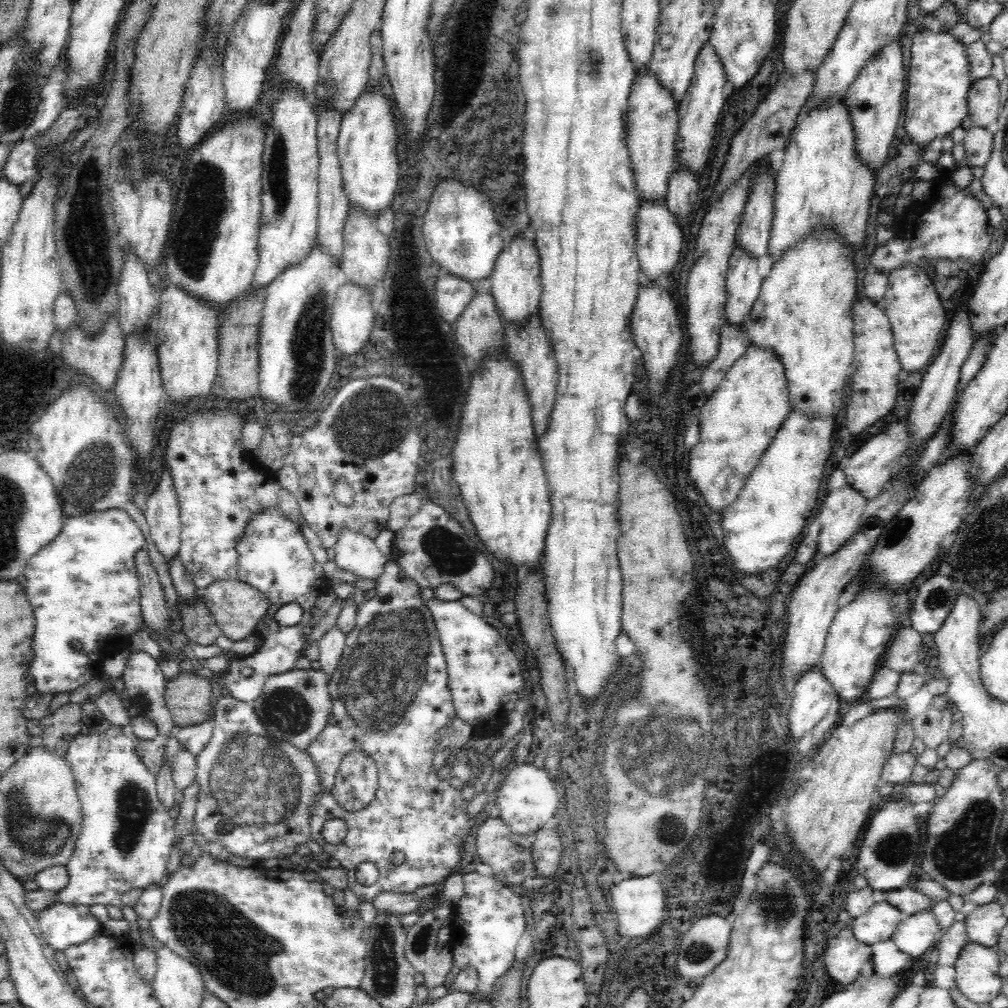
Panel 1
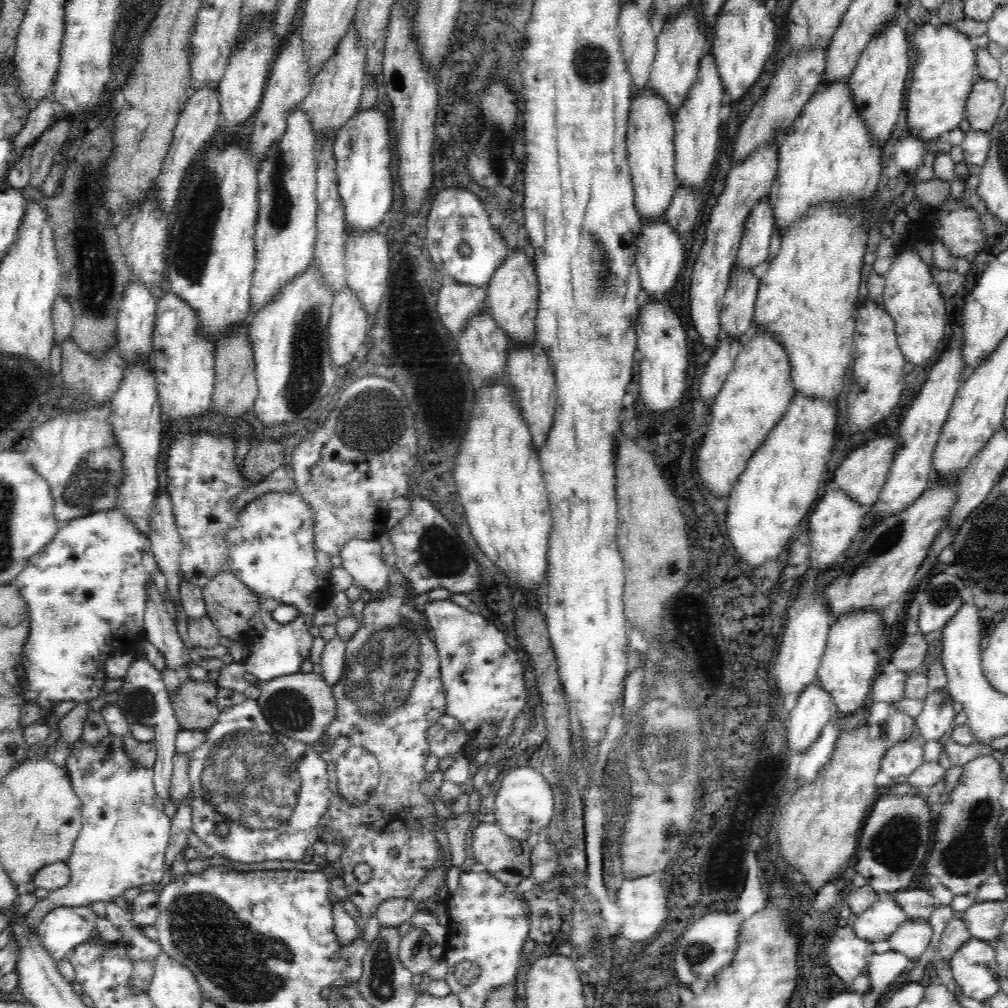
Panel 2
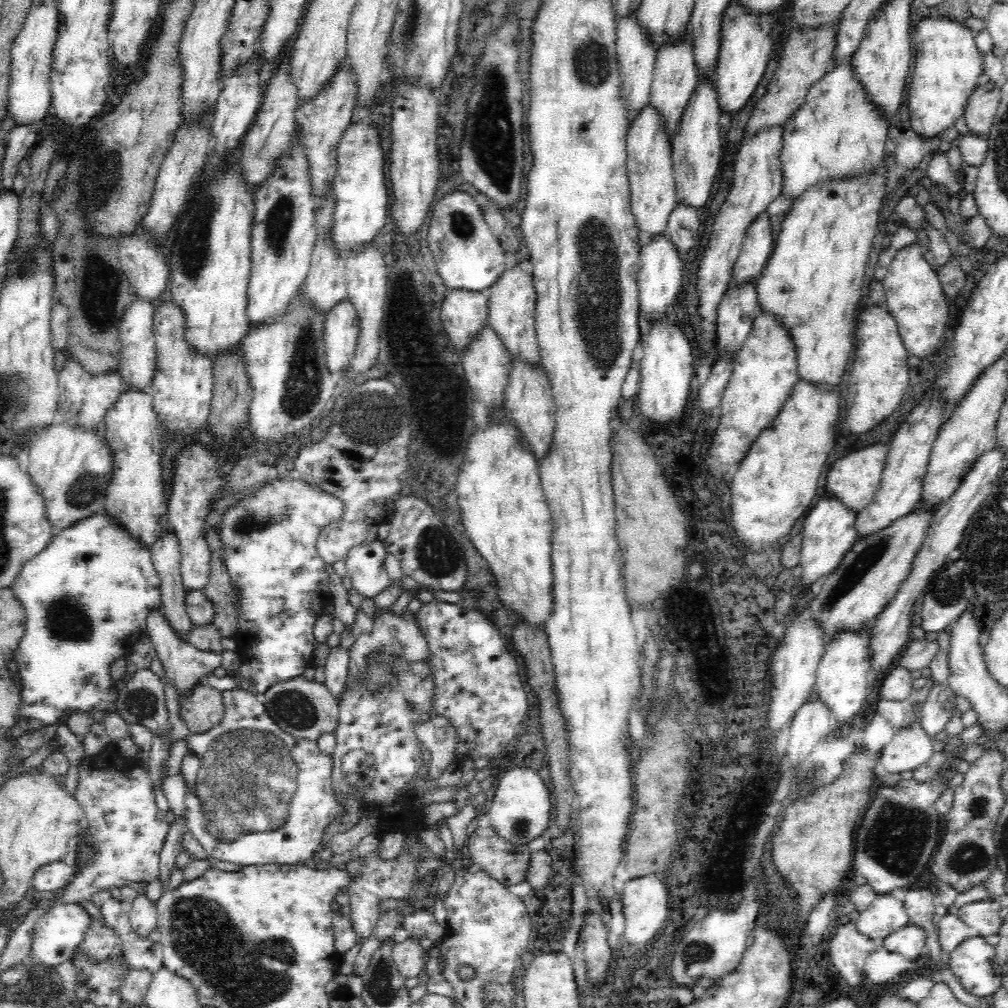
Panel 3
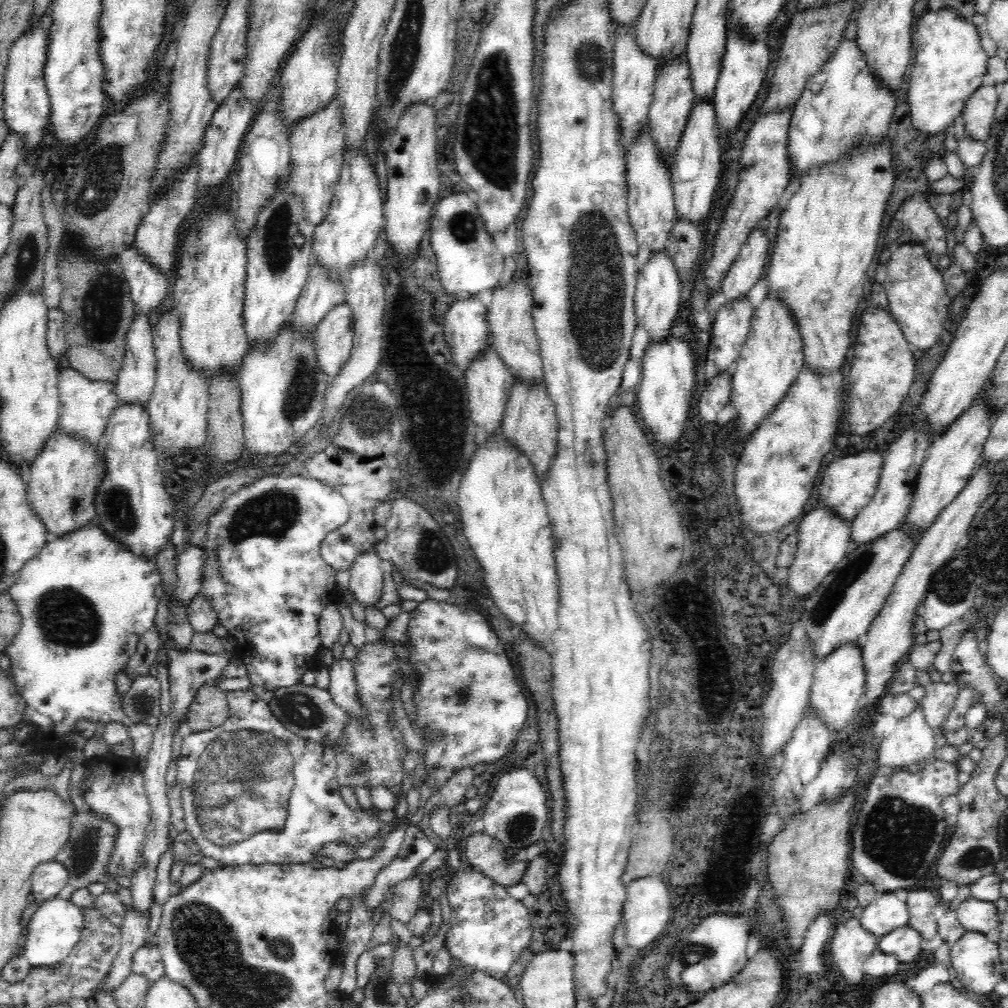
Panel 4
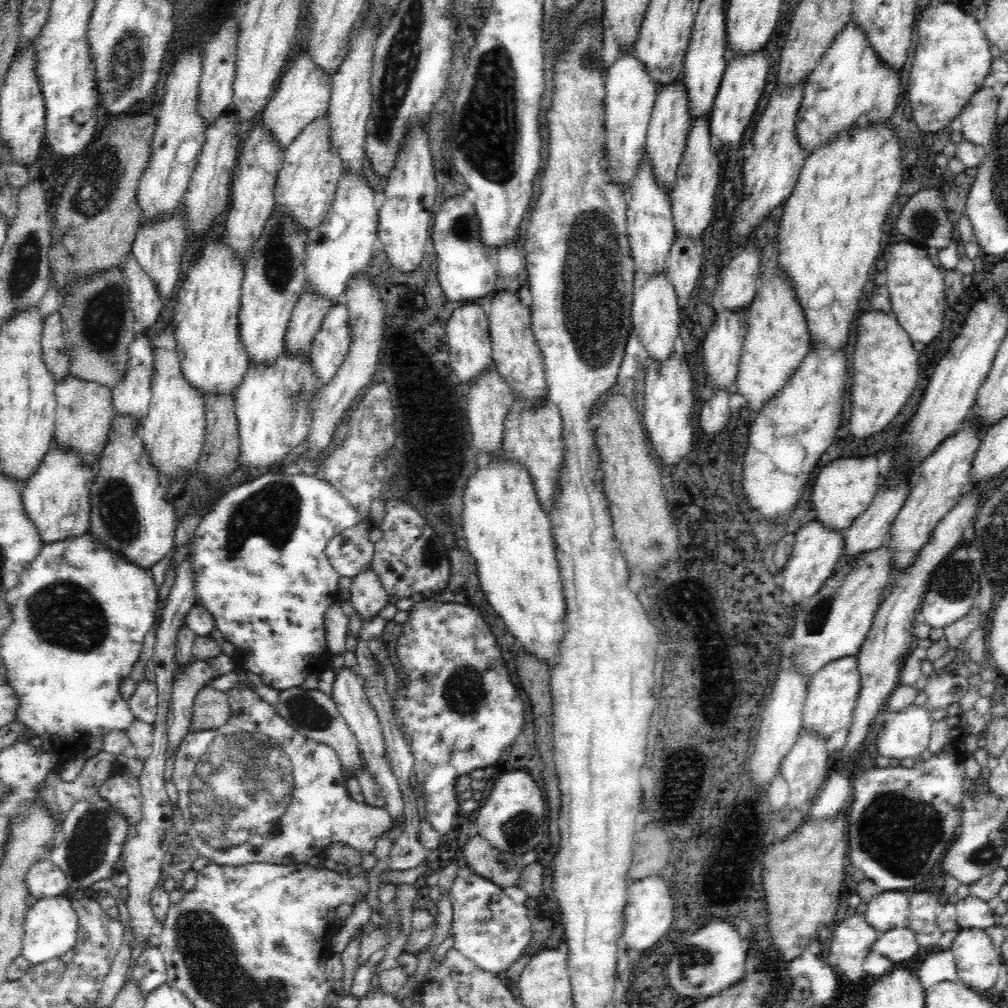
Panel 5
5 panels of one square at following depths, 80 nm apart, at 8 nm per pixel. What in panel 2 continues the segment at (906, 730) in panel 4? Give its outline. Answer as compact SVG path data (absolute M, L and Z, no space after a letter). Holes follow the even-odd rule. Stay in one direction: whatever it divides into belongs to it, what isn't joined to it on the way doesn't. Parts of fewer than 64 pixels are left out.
M910 738L908 742L896 744L888 748L881 760L881 770L891 779L898 776L908 776L912 774L924 761L923 745L925 741L917 742Z

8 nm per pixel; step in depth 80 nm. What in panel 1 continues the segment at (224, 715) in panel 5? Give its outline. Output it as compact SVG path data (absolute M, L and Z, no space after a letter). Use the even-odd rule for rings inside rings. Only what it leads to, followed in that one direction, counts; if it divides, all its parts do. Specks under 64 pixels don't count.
M184 669L165 680L162 703L166 703L176 728L200 724L211 716L210 680Z

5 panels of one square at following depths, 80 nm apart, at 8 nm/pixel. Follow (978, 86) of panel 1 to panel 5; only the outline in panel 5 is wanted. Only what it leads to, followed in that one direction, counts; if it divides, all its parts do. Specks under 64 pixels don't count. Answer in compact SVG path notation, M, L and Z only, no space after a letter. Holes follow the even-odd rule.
M992 88L979 89L958 116L956 125L962 137L974 144L988 145L995 130L998 103L999 97Z

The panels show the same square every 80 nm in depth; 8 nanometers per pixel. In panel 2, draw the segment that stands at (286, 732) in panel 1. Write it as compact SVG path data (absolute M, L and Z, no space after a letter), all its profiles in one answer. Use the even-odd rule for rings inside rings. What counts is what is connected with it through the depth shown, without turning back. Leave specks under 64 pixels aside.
M298 671L268 680L255 701L275 733L312 746L334 720L336 703L331 690L320 673Z

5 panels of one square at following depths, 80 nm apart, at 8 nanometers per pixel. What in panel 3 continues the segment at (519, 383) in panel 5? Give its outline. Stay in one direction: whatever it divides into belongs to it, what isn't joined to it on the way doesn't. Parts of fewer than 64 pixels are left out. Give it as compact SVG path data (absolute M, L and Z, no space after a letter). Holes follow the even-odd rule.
M515 262L510 269L504 270L494 284L489 286L490 297L489 317L487 324L491 326L503 340L506 350L511 358L521 360L526 364L538 364L541 360L539 346L535 331L535 310L536 310L536 289L533 283L533 276L520 268L520 262Z

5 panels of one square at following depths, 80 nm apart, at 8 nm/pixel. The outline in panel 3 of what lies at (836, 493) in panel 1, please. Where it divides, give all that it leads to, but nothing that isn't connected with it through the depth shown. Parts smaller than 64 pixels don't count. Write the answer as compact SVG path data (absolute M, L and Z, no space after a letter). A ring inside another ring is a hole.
M828 494L807 512L806 520L803 522L804 529L801 531L803 541L800 566L804 572L799 580L802 584L810 587L818 578L832 574L843 559L843 555L858 541L857 520L858 513L846 508L838 497Z

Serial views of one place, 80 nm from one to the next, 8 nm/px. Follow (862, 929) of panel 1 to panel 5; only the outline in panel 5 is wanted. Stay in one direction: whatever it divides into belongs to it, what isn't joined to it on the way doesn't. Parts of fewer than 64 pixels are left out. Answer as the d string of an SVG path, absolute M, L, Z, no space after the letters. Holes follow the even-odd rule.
M901 890L877 894L867 905L866 923L879 934L888 932L890 928L902 928L907 923L909 902Z

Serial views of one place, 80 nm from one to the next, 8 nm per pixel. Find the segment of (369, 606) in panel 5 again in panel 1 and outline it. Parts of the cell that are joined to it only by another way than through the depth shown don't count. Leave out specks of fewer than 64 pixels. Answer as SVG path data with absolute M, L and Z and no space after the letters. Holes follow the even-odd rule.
M342 526L334 542L334 561L337 568L351 572L358 579L377 581L383 574L386 555L380 552L374 539Z

